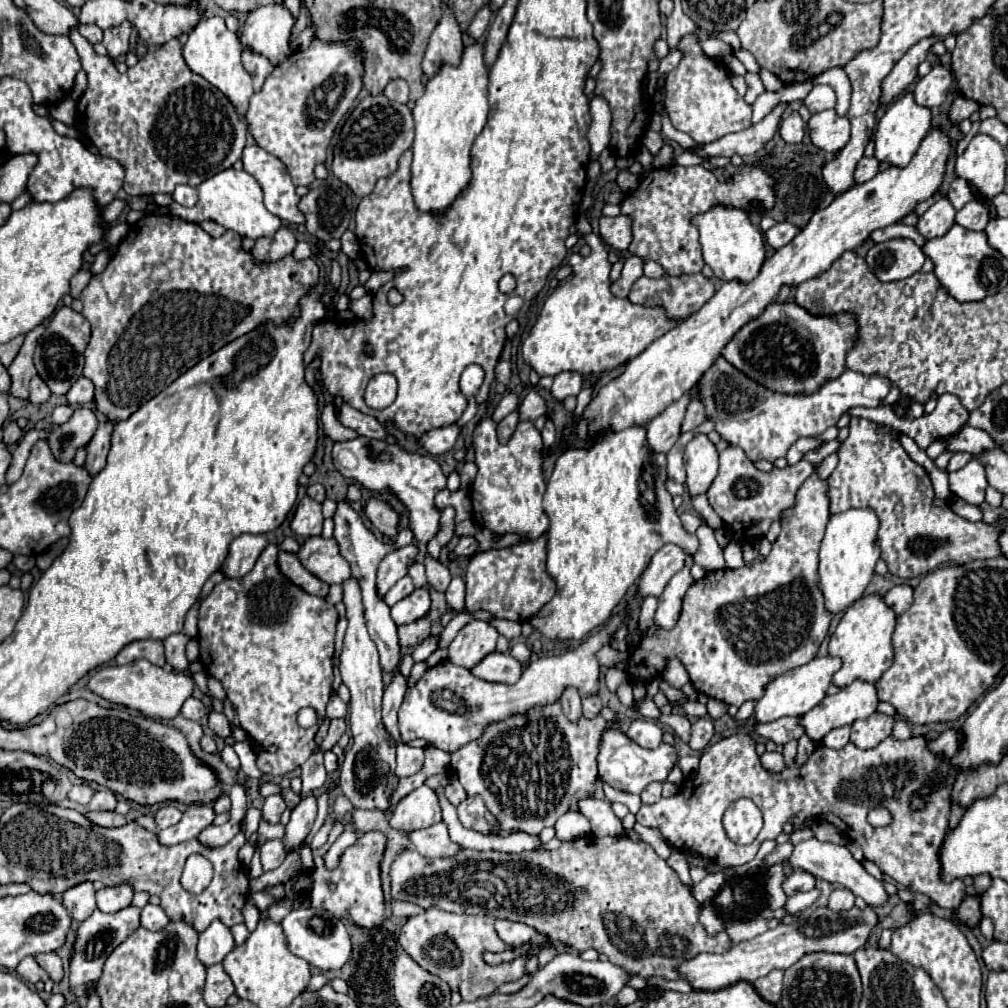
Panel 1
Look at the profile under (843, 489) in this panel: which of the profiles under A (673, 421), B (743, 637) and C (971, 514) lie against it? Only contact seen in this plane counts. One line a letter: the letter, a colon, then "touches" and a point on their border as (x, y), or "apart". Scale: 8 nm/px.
A: apart
B: touches (827, 498)
C: touches (961, 515)

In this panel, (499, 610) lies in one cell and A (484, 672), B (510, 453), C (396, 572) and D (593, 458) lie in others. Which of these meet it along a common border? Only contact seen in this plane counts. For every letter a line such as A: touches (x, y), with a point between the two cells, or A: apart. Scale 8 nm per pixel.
A: apart
B: touches (534, 537)
C: apart
D: touches (550, 577)

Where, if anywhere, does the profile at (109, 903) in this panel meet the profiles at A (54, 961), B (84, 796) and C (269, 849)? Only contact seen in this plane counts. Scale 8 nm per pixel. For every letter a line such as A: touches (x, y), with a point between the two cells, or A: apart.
A: apart
B: apart
C: apart

